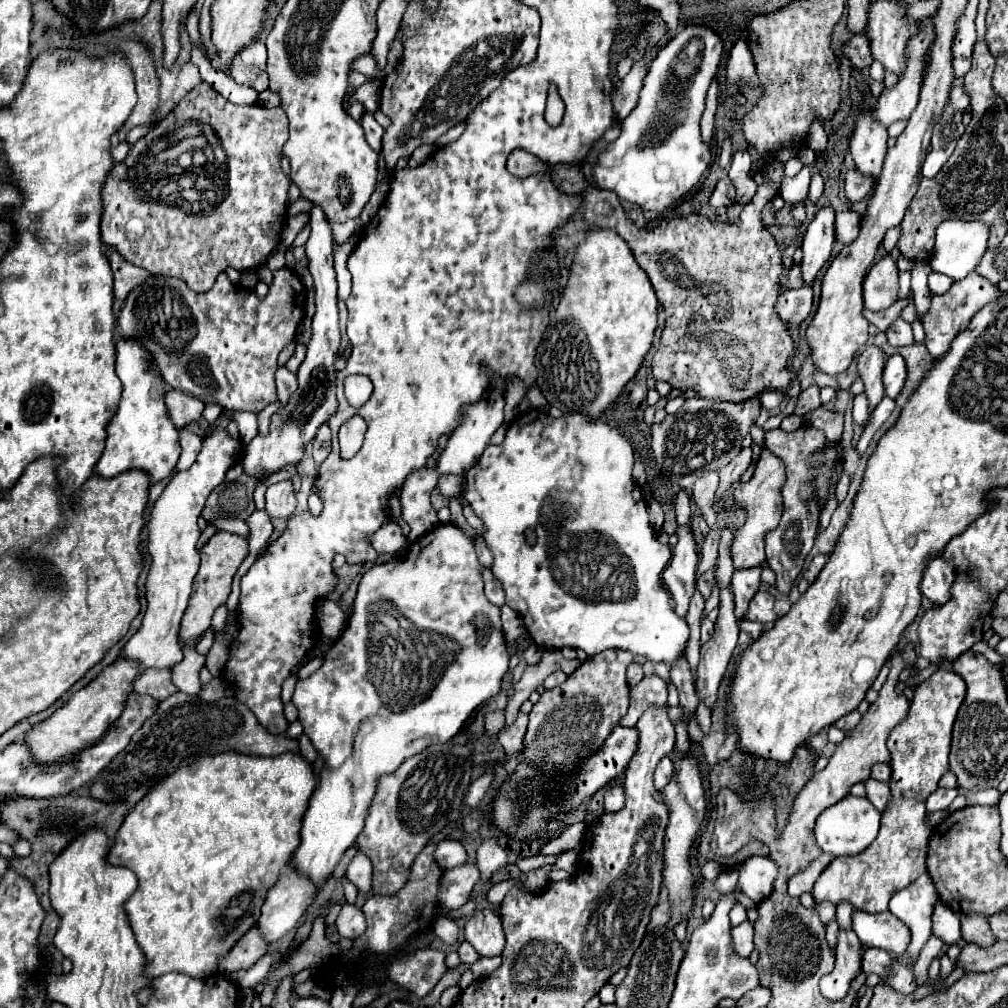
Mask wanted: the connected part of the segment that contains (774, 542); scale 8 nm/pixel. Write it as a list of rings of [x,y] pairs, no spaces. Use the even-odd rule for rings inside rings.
[[[802,426],[790,434],[786,434],[782,428],[774,428],[774,430],[766,432],[766,446],[776,456],[780,456],[786,464],[786,484],[782,486],[784,514],[782,514],[778,528],[766,534],[766,564],[776,574],[776,590],[780,594],[790,596],[794,582],[796,582],[798,574],[802,572],[804,560],[814,544],[814,536],[818,530],[818,518],[820,518],[818,506],[814,506],[814,502],[812,502],[812,474],[810,474],[810,466],[808,466],[808,456],[826,446],[826,436],[824,436],[824,432],[820,432],[812,426]]]

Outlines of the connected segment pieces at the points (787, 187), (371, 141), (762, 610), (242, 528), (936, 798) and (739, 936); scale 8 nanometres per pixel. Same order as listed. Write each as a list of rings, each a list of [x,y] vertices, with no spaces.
[[[804,166],[800,170],[800,174],[796,174],[794,178],[784,178],[782,180],[782,184],[780,184],[780,196],[788,204],[804,200],[808,196],[808,184],[810,184],[810,170]]]
[[[364,112],[364,116],[360,118],[360,126],[362,126],[364,134],[366,134],[368,146],[370,146],[372,150],[380,150],[380,140],[382,140],[382,136],[384,136],[384,130],[382,130],[382,126],[374,120],[374,116],[372,116],[370,112]]]
[[[758,590],[754,594],[754,598],[750,600],[750,606],[746,610],[746,614],[742,616],[742,620],[750,620],[750,622],[774,622],[778,616],[774,612],[774,596],[768,594],[766,590]]]
[[[220,520],[218,522],[218,528],[220,530],[226,530],[226,532],[232,532],[232,534],[238,534],[238,536],[248,536],[248,526],[244,520]]]
[[[938,788],[936,792],[932,792],[932,794],[928,796],[926,808],[928,808],[928,812],[946,810],[956,796],[958,796],[958,790],[956,790],[956,788]]]
[[[746,920],[740,926],[732,928],[732,946],[740,956],[750,956],[750,952],[754,950],[754,942],[752,942],[752,924]]]

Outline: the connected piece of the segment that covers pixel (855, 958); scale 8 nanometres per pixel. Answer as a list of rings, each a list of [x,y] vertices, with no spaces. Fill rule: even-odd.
[[[840,932],[838,948],[836,948],[836,966],[834,970],[822,978],[820,992],[830,1000],[840,1000],[848,994],[850,982],[862,974],[862,944],[858,936],[850,932]]]

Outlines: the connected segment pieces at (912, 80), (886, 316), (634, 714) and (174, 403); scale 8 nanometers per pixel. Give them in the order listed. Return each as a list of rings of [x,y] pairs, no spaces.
[[[932,16],[922,18],[920,32],[910,40],[908,44],[908,64],[906,72],[898,80],[898,84],[890,90],[884,90],[880,96],[880,102],[872,108],[872,118],[880,122],[882,126],[890,126],[898,120],[908,120],[914,112],[914,106],[918,104],[918,92],[922,84],[922,72],[926,62],[926,52],[934,40],[934,28],[932,28]]]
[[[906,296],[906,298],[898,300],[896,304],[892,304],[888,310],[882,310],[882,312],[878,312],[878,314],[872,312],[872,310],[864,310],[864,318],[866,318],[870,324],[874,324],[878,330],[886,332],[888,326],[900,316],[900,312],[902,312],[910,302],[912,302],[912,296]]]
[[[646,674],[640,684],[630,690],[630,706],[628,714],[622,718],[622,726],[636,726],[642,712],[654,704],[666,704],[666,696],[666,682],[654,674]]]
[[[166,390],[164,402],[168,408],[168,418],[176,428],[184,428],[190,422],[198,420],[204,410],[204,404],[198,398],[184,394],[180,390]]]

